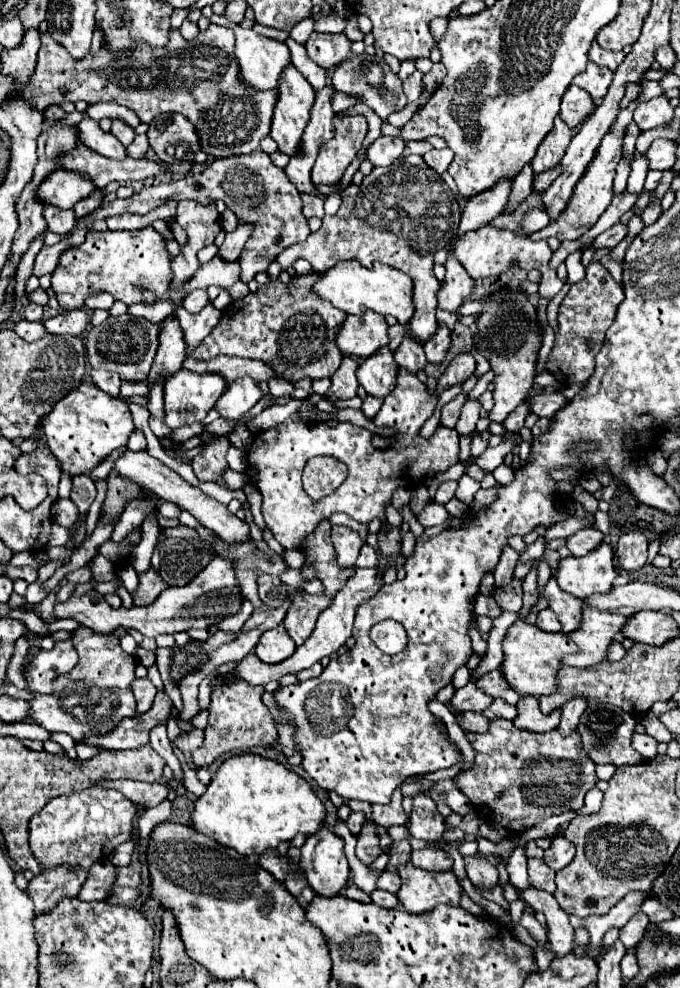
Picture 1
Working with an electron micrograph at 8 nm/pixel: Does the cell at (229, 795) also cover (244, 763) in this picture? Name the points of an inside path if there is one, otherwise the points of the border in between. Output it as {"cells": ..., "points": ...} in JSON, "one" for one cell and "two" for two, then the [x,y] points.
{"cells":"one","points":[[237,780]]}

